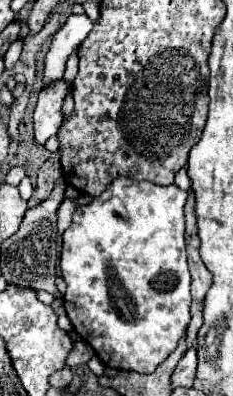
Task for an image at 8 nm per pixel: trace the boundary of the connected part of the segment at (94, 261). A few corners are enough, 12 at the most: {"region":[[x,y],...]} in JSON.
{"region":[[117,177],[73,213],[73,329],[153,373],[191,321],[187,191]]}

